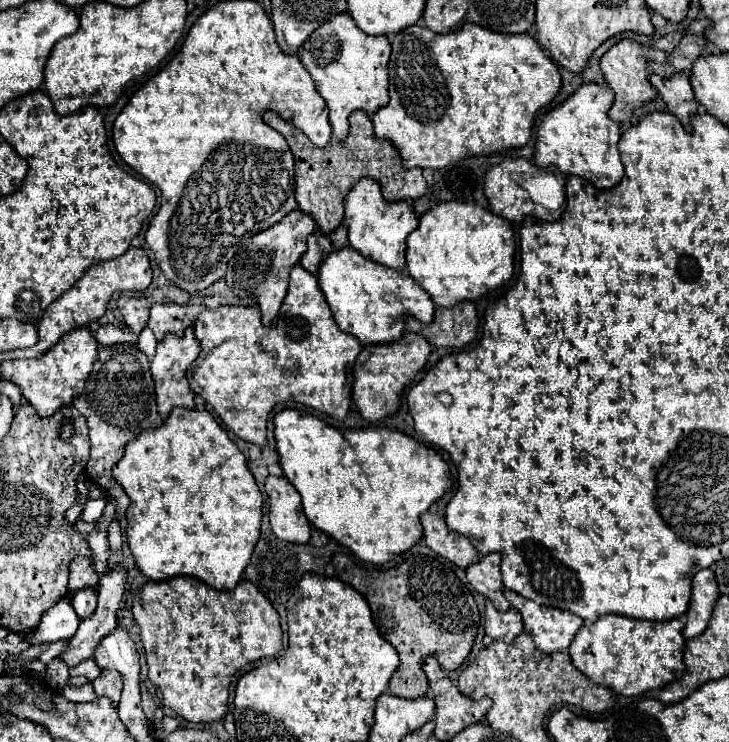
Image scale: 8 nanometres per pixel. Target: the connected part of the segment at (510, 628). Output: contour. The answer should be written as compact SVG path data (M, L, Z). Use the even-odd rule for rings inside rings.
M487 601L485 609L485 633L491 639L503 639L505 643L511 643L517 633L521 633L523 623L521 615L515 609L509 609L507 613L497 611L491 601Z

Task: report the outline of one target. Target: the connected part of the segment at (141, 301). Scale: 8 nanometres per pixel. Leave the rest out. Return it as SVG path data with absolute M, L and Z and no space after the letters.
M121 295L119 301L117 301L117 307L119 307L125 323L131 327L133 335L139 335L141 329L147 325L151 301L147 297L127 297L127 295Z

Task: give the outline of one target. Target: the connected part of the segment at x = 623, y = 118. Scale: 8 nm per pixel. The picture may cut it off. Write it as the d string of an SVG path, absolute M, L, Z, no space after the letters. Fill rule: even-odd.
M621 39L619 43L615 43L601 59L601 71L605 75L605 81L609 83L609 87L615 93L615 101L613 107L609 109L609 117L617 123L629 123L629 111L637 109L639 105L643 105L645 101L653 101L657 91L651 87L649 83L649 73L647 73L647 55L641 43L633 41L633 39Z

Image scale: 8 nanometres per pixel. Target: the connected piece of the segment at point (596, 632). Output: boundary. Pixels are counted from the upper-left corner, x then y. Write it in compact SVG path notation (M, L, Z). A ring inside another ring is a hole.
M605 615L595 623L583 623L569 645L569 655L573 665L591 681L605 685L619 695L641 695L651 689L661 689L681 675L681 655L685 647L681 631L683 623L679 619L645 621L623 615Z

